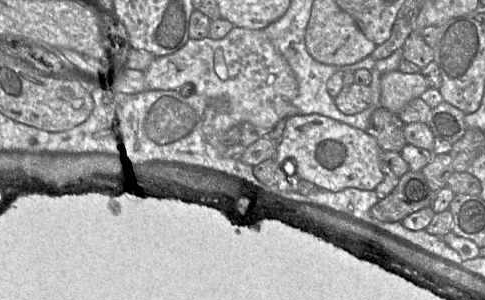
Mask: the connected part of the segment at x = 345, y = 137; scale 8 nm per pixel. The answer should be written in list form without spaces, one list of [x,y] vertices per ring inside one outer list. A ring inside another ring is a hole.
[[[317,113],[293,115],[286,119],[286,127],[277,143],[274,159],[283,165],[287,175],[297,173],[321,190],[340,191],[345,188],[375,190],[383,180],[380,170],[382,149],[366,131],[352,127]]]

